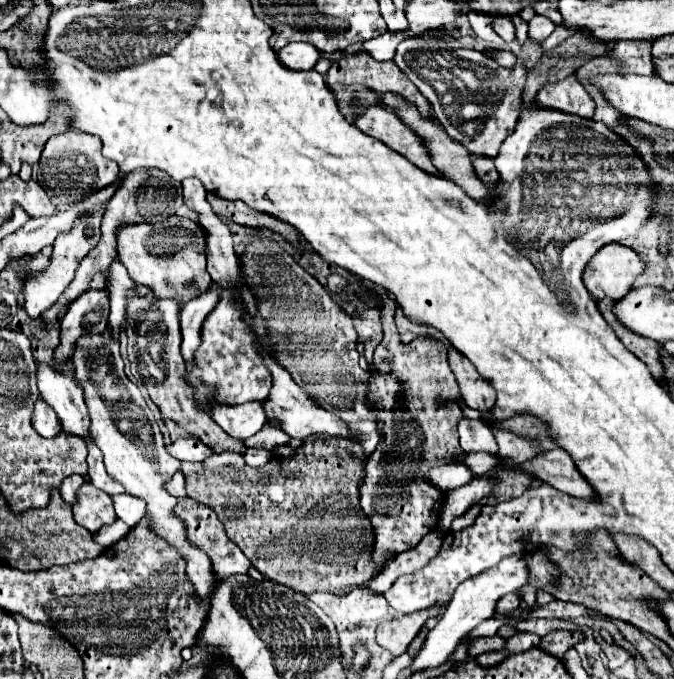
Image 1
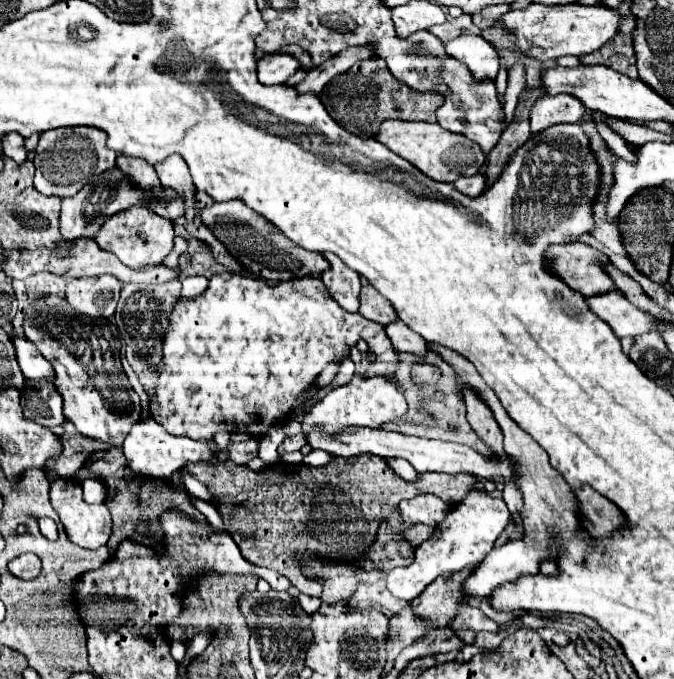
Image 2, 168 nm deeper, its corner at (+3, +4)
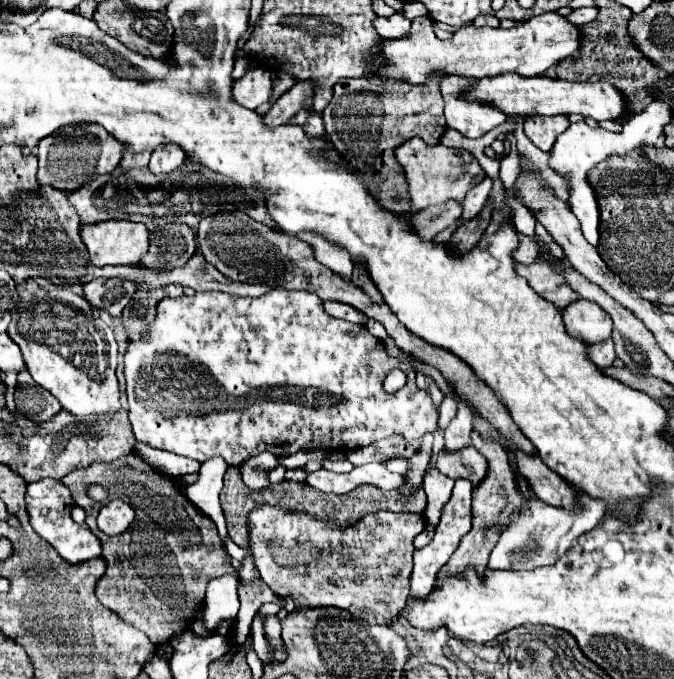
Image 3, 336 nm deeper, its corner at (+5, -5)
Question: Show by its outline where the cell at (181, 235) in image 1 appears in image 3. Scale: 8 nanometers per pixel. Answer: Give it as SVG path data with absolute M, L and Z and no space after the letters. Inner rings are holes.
M121 219L81 225L81 239L95 267L137 263L147 253L147 233L149 231L143 223Z

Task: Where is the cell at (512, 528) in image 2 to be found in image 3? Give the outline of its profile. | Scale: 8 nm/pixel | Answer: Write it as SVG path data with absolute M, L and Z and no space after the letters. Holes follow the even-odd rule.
M475 431L471 435L473 435L473 445L477 447L477 451L487 457L491 475L487 475L483 485L479 485L479 491L473 491L473 529L469 531L469 535L465 535L461 539L457 551L449 559L449 563L439 571L437 583L443 583L443 579L447 579L455 571L463 571L467 567L475 567L477 571L483 571L487 567L489 553L501 535L501 531L497 531L497 529L503 529L509 523L513 511L517 511L519 503L523 501L523 493L517 487L517 479L515 479L517 475L509 463L507 451L503 451L503 447L499 447L499 443L483 443L483 439L479 439L479 435L475 435Z

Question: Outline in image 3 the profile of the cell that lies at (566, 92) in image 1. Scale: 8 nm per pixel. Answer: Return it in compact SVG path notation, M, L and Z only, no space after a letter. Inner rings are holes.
M555 115L555 117L529 117L523 125L525 135L531 139L535 147L541 151L551 151L555 143L555 135L561 135L569 127L567 117Z

